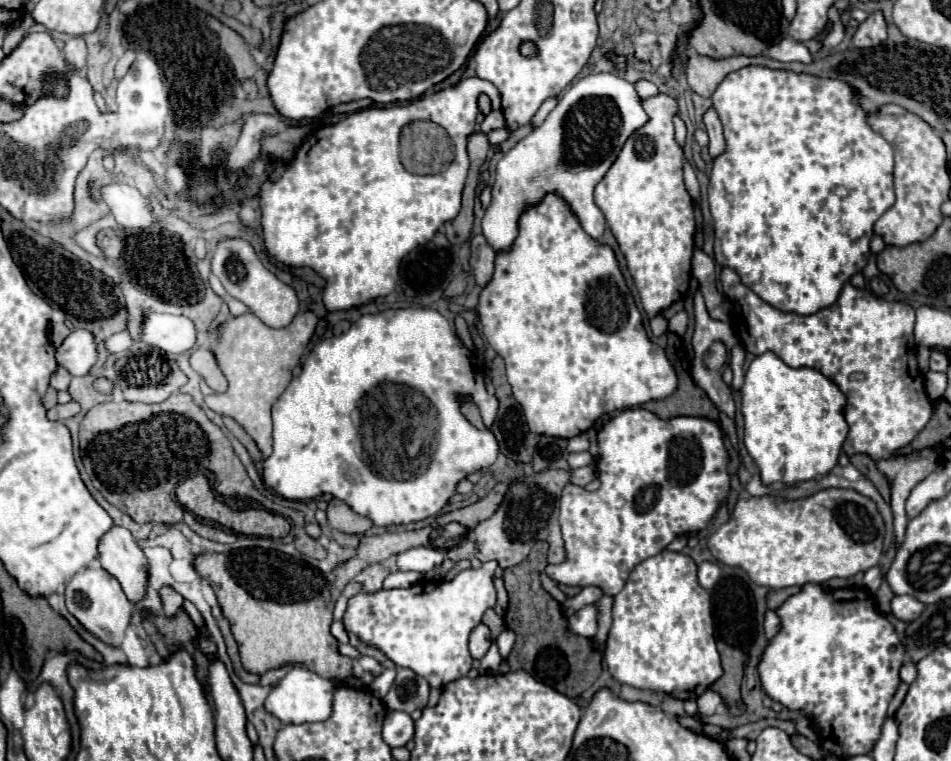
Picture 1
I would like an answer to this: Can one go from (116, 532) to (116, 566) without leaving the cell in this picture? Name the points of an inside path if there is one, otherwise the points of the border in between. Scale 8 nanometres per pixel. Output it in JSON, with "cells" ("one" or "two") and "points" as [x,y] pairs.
{"cells":"one","points":[[119,549]]}

